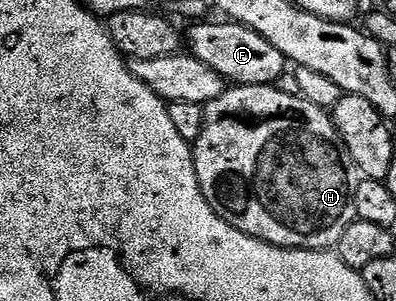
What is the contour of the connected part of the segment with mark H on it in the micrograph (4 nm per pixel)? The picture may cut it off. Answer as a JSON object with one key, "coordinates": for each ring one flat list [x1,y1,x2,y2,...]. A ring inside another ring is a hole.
{"coordinates":[[239,85,229,86,214,101,203,104,204,120,200,123,200,136,192,147,192,160,196,176,200,182,200,188,208,203,216,209,218,217,225,219,231,227,246,233,255,239,261,239,263,243,273,243,275,247,286,247,297,251,322,251,335,248,336,242,346,233,348,226,355,221,356,210,354,209,354,193,356,186,360,184,361,173,352,163,350,153,344,148,340,134,336,132,336,124,333,123,331,114,323,111,316,103,308,99,299,99,288,91,279,91,279,86,270,87,241,87]]}

